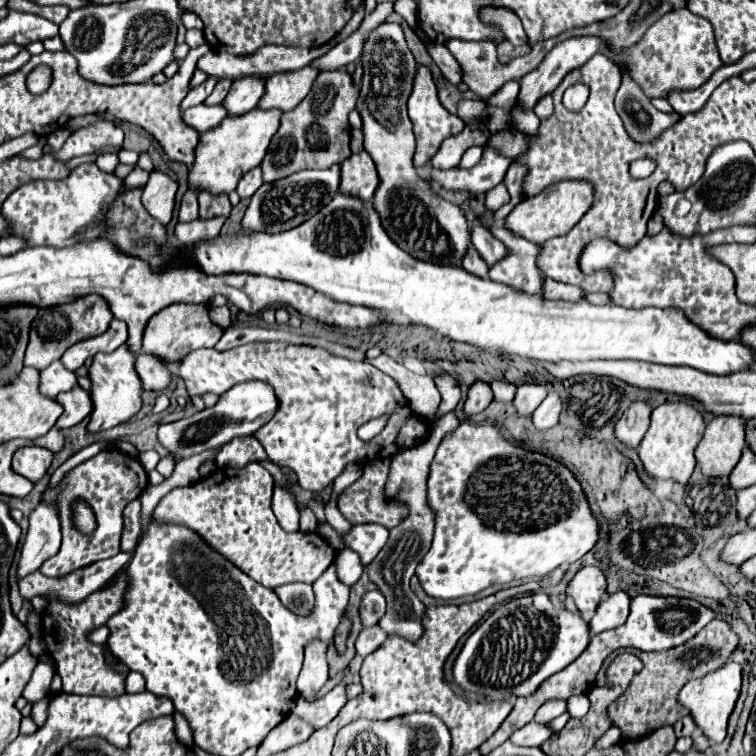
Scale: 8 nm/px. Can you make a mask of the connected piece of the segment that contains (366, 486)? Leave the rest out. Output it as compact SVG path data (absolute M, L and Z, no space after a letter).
M384 458L384 462L368 462L364 466L364 474L360 480L356 480L352 486L348 486L344 490L344 494L338 500L338 508L344 514L344 518L352 524L366 524L366 522L376 522L382 524L386 528L392 528L400 522L400 518L404 518L404 514L408 514L408 510L404 510L402 502L392 502L392 498L388 498L384 494L384 486L388 480L388 466L390 466L392 458Z

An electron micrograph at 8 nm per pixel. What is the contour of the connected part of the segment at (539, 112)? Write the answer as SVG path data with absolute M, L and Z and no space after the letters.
M544 96L544 98L542 98L538 104L536 104L534 112L536 112L536 116L538 116L540 120L544 120L544 118L550 118L550 116L552 116L552 112L554 112L552 96Z

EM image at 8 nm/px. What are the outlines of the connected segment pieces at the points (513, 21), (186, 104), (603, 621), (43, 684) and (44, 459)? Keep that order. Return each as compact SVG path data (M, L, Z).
M486 8L484 12L482 12L482 18L486 20L486 22L490 22L490 24L500 24L500 28L504 30L504 34L506 34L506 38L508 38L509 42L512 42L514 46L518 46L518 44L526 44L526 32L524 32L524 28L522 28L522 24L520 24L520 18L516 18L516 14L510 14L508 10L490 10L490 8Z
M210 76L206 82L202 82L200 86L192 88L192 90L188 92L188 96L184 98L182 108L190 108L190 106L196 106L196 104L202 104L202 102L210 96L210 92L214 90L216 82L218 82L218 78L212 78L212 76Z
M620 590L620 592L614 592L614 594L606 594L606 596L608 598L604 598L598 604L596 614L590 620L590 632L592 634L618 628L628 618L630 600L632 600L630 594L624 592L624 590Z
M46 662L36 664L32 678L30 678L30 682L28 682L28 686L24 688L24 694L22 694L28 700L28 704L36 704L38 700L42 700L44 696L50 694L52 676L54 676L54 670L52 670L50 664L46 664Z
M38 446L20 448L14 454L12 470L16 474L28 478L32 484L36 484L46 474L52 460L54 460L54 454L50 450L46 450L46 448L38 448Z

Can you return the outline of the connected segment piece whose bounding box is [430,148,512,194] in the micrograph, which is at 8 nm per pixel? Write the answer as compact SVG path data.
M488 148L482 160L474 168L470 170L458 170L458 168L432 170L430 178L438 180L444 188L466 190L470 194L478 194L478 192L488 192L494 186L498 186L504 180L510 164L512 164L512 158L500 154L496 148Z

